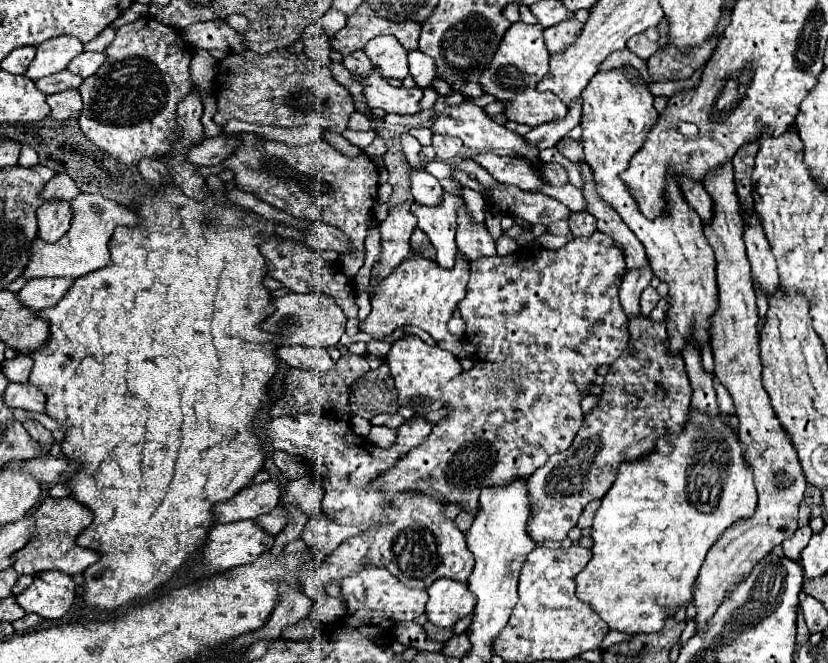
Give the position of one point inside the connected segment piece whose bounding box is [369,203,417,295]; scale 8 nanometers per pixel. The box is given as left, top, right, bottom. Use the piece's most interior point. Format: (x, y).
(395, 231)

